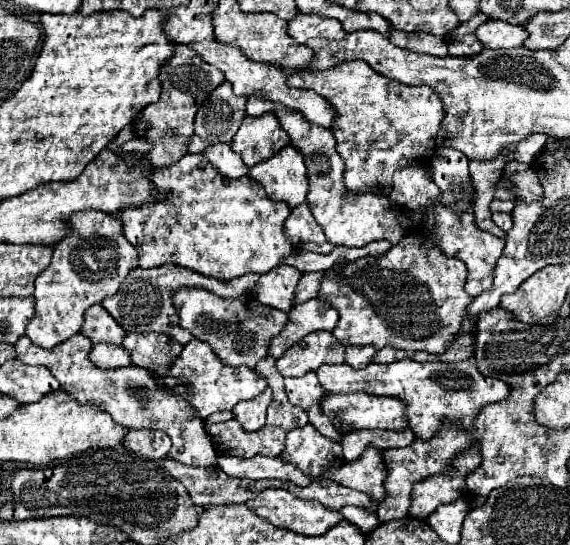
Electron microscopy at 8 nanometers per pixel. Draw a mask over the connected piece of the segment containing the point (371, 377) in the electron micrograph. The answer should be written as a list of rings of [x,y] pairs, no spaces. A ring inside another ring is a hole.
[[[404,359],[390,365],[372,363],[366,369],[354,369],[346,363],[340,363],[322,365],[316,375],[322,389],[330,393],[364,391],[370,395],[398,397],[406,405],[408,425],[418,439],[434,437],[434,433],[438,433],[440,425],[444,425],[446,421],[454,421],[464,429],[470,429],[470,421],[474,421],[482,405],[502,401],[502,397],[510,393],[506,383],[494,377],[484,377],[476,369],[474,359],[462,363],[416,363],[412,359]]]

